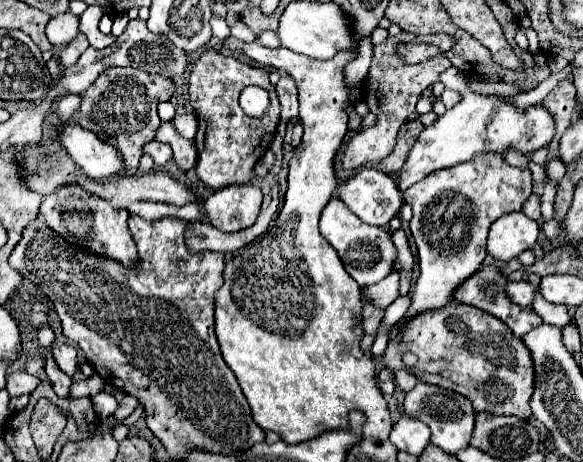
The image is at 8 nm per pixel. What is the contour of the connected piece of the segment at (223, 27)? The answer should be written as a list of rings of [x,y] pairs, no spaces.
[[[213,16],[211,26],[213,26],[213,36],[215,36],[221,44],[227,44],[227,42],[229,42],[229,26],[225,24],[225,20]]]

